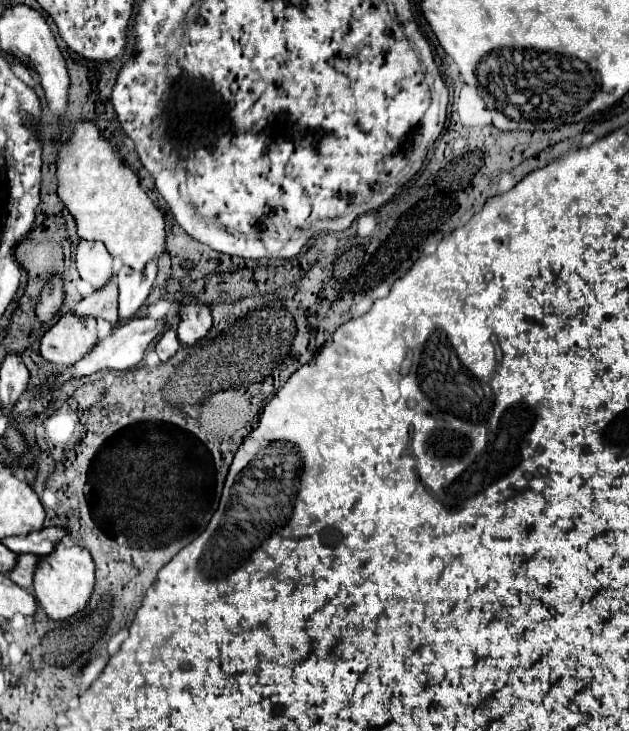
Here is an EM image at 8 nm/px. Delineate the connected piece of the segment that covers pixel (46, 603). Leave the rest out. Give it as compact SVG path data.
M68 541L58 543L54 553L40 559L38 569L34 573L34 591L36 591L38 603L44 607L50 619L64 621L86 609L96 585L94 569L96 567L94 567L92 555L84 547L76 543L68 543Z

